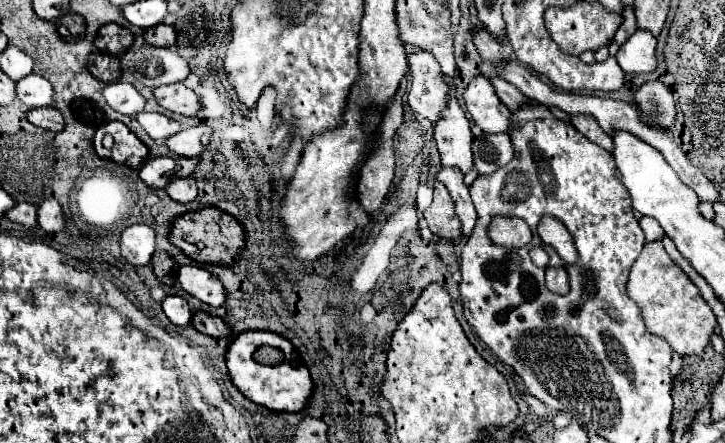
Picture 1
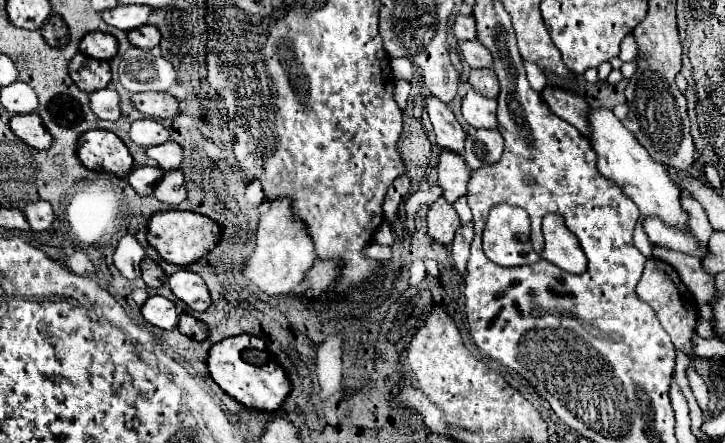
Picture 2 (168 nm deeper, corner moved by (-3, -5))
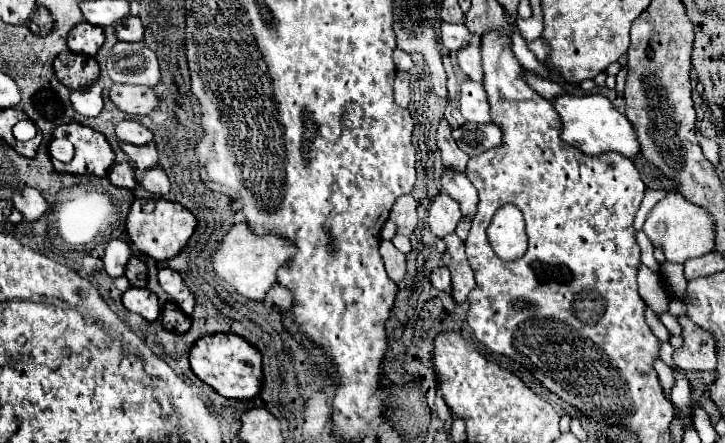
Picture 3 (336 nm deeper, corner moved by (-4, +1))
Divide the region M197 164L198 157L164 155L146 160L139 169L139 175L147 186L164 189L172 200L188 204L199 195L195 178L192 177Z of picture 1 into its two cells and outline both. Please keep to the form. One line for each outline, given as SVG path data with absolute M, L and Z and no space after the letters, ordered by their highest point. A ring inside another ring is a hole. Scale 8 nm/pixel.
M172 154L164 155L146 160L139 169L139 175L147 186L164 189L173 180L192 177L197 164L199 164L198 157L183 158Z
M193 177L173 180L164 190L167 191L172 200L176 200L181 204L194 202L199 195L195 178Z

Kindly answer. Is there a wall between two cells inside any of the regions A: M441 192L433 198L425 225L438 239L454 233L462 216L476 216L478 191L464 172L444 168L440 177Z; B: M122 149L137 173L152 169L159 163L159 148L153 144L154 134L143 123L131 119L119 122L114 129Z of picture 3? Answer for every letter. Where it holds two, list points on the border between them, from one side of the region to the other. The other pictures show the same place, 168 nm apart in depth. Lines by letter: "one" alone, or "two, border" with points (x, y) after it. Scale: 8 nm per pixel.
A: two, border (441, 191), (448, 194), (459, 205), (462, 215)
B: two, border (121, 142), (137, 145), (152, 142)

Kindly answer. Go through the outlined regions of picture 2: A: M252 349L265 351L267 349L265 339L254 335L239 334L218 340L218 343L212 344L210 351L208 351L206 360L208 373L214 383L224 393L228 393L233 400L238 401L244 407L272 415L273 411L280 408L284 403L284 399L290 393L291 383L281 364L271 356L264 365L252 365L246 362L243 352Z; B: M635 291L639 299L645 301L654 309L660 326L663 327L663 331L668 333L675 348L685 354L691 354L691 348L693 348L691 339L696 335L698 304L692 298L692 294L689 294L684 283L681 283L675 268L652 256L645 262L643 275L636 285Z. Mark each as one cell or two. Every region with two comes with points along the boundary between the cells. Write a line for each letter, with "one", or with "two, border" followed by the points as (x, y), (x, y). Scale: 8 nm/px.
A: one
B: one

